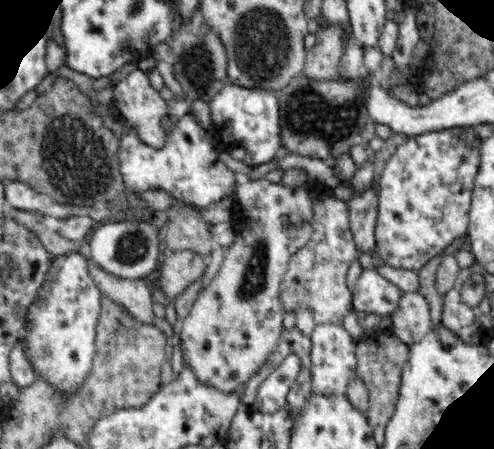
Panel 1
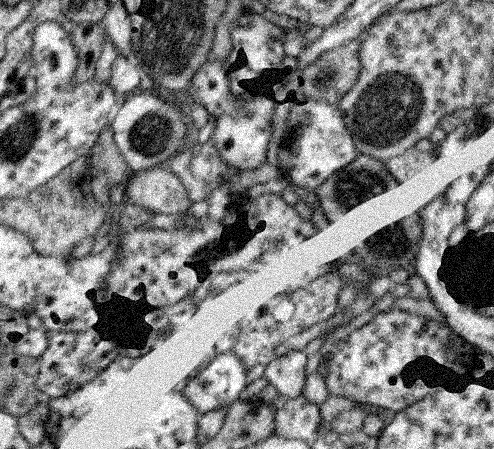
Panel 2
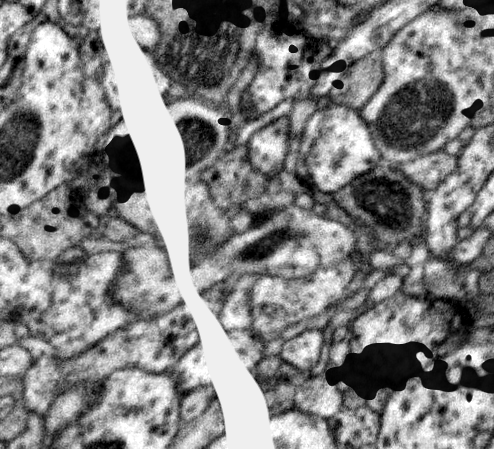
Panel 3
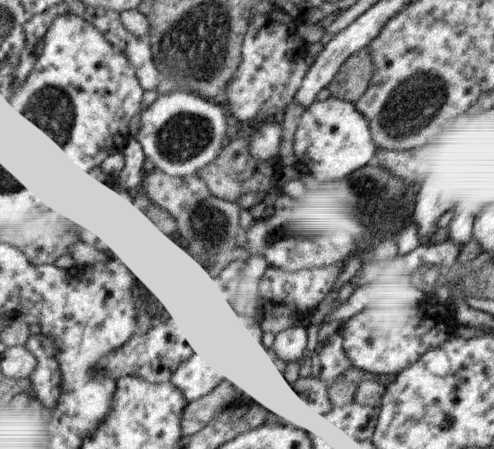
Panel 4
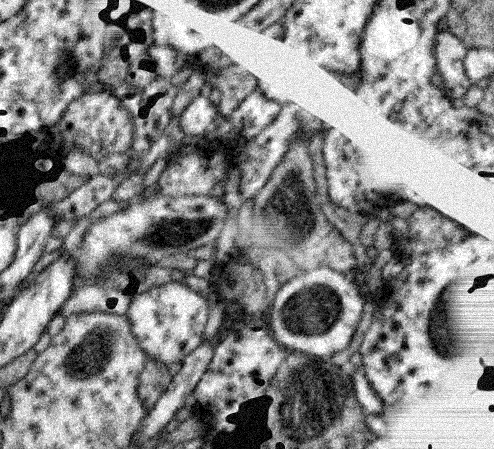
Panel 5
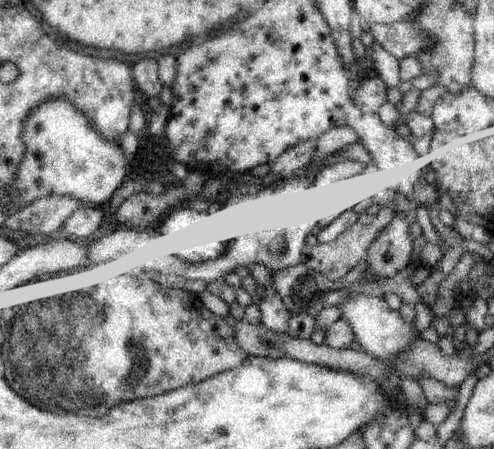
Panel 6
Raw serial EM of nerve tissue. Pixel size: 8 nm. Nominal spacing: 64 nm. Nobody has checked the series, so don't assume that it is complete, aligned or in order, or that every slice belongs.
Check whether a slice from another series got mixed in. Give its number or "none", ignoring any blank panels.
6

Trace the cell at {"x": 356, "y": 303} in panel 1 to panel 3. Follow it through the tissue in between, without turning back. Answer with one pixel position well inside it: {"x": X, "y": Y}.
{"x": 303, "y": 353}

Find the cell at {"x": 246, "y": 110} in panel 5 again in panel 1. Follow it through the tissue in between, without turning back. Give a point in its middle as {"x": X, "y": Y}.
{"x": 336, "y": 364}

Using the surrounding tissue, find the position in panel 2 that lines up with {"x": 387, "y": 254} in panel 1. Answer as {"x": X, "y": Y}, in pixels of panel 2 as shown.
{"x": 323, "y": 363}

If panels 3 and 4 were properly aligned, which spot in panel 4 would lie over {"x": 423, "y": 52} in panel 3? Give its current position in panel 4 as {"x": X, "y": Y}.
{"x": 419, "y": 43}

